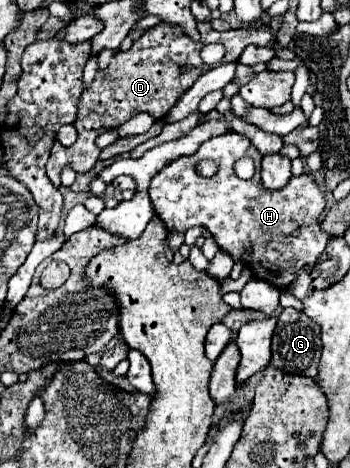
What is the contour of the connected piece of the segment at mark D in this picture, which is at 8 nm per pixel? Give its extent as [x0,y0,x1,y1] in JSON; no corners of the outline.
[47,23,273,187]

